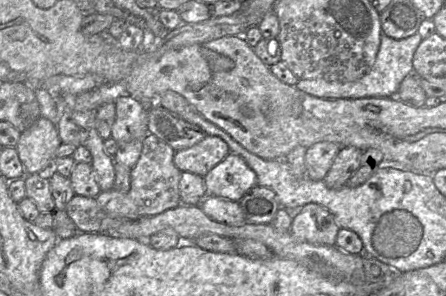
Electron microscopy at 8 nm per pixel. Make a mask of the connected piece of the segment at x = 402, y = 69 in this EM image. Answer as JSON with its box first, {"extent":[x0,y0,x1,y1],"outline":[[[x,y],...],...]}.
{"extent":[296,33,422,99],"outline":[[[382,33],[375,63],[370,72],[359,80],[342,83],[323,79],[300,79],[296,87],[306,94],[324,99],[396,97],[403,79],[414,72],[413,56],[422,40],[419,33],[404,39],[394,39]]]}

